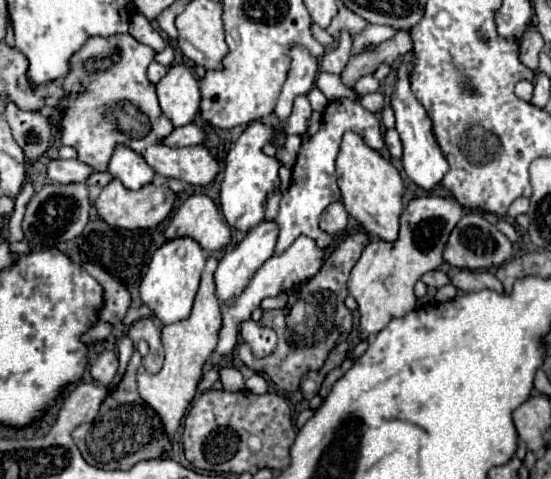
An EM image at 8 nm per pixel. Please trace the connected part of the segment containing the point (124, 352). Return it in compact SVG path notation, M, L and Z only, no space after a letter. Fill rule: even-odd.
M128 336L123 337L119 341L117 346L117 352L118 352L118 359L119 359L118 374L115 376L113 381L107 386L107 391L111 391L110 389L113 389L115 386L117 386L124 372L126 371L131 356L133 355L134 344L129 339Z

